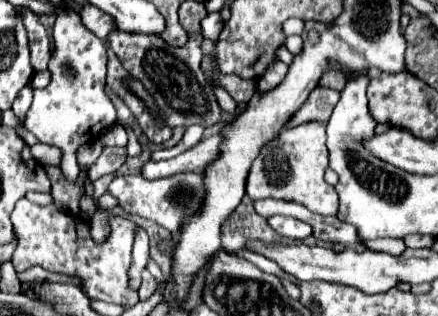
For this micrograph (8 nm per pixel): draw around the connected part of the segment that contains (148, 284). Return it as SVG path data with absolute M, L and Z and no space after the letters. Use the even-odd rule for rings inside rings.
M148 269L142 273L142 285L138 289L138 295L140 299L148 299L152 293L156 291L156 279L148 273Z

